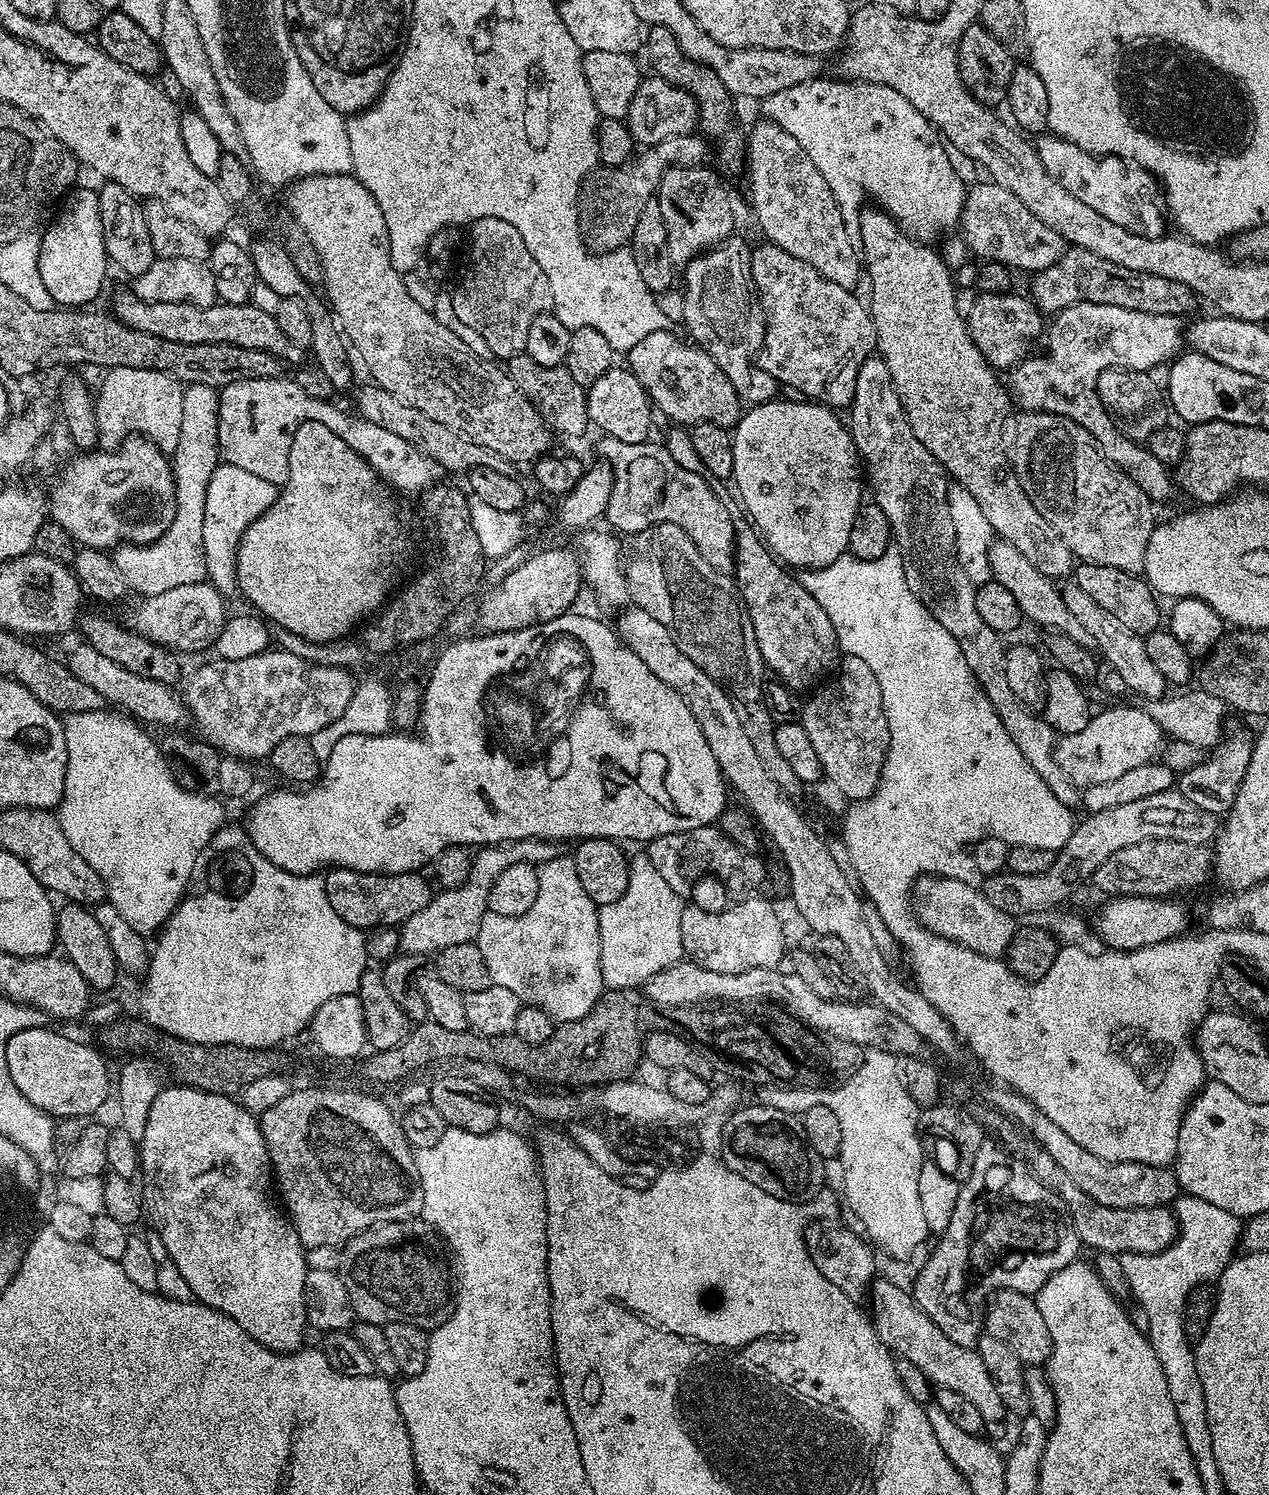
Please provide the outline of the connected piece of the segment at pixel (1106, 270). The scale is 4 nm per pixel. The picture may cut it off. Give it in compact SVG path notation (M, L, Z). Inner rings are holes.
M1069 247L1062 259L1058 262L1054 262L1054 266L1046 266L1046 270L1035 273L1031 277L1032 280L1032 292L1030 291L1030 299L1041 313L1055 314L1063 310L1063 308L1069 308L1075 304L1081 304L1082 302L1094 302L1095 304L1101 304L1102 306L1122 306L1122 310L1142 310L1142 314L1166 314L1167 316L1178 316L1181 318L1187 317L1187 312L1192 312L1198 305L1198 297L1194 290L1190 290L1190 286L1186 286L1186 282L1174 282L1174 278L1158 278L1158 274L1142 274L1142 270L1126 270L1126 266L1118 266L1118 262L1110 262L1106 258L1098 258L1098 254L1094 254L1090 250L1082 250L1081 248Z

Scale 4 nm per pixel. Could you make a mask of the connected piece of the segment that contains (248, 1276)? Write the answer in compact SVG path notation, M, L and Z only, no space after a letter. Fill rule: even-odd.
M183 1086L161 1087L158 1098L154 1098L154 1106L150 1106L150 1118L146 1118L146 1134L138 1141L140 1146L140 1176L142 1183L142 1208L146 1213L146 1220L152 1223L154 1231L160 1235L160 1244L165 1248L167 1259L178 1266L182 1278L190 1286L193 1297L199 1303L210 1306L238 1322L247 1336L251 1336L260 1344L266 1346L271 1352L295 1352L305 1343L304 1328L309 1327L306 1314L306 1298L304 1297L304 1283L310 1267L307 1260L306 1249L298 1238L291 1220L282 1211L281 1205L267 1192L270 1188L270 1165L268 1163L268 1151L266 1142L260 1129L260 1121L253 1113L249 1112L239 1099L231 1096L219 1096L213 1092L203 1092L197 1088Z

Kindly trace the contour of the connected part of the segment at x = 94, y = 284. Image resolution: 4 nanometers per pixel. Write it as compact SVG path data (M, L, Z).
M93 188L71 189L61 203L60 214L41 233L39 276L53 301L64 308L88 306L100 296L104 275L110 269L102 234L102 210L98 210L99 191Z

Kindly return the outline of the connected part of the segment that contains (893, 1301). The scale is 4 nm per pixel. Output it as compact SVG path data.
M877 1278L873 1280L870 1289L871 1300L871 1322L876 1327L878 1338L889 1352L901 1360L914 1362L914 1366L918 1366L918 1370L922 1370L922 1374L926 1374L926 1378L936 1388L945 1387L962 1394L975 1405L985 1422L1006 1416L1002 1398L998 1398L998 1389L994 1387L994 1378L990 1378L990 1370L986 1370L986 1365L975 1348L950 1342L950 1338L946 1338L946 1334L942 1334L942 1330L938 1330L938 1326L918 1307L907 1287L899 1288L892 1280Z

